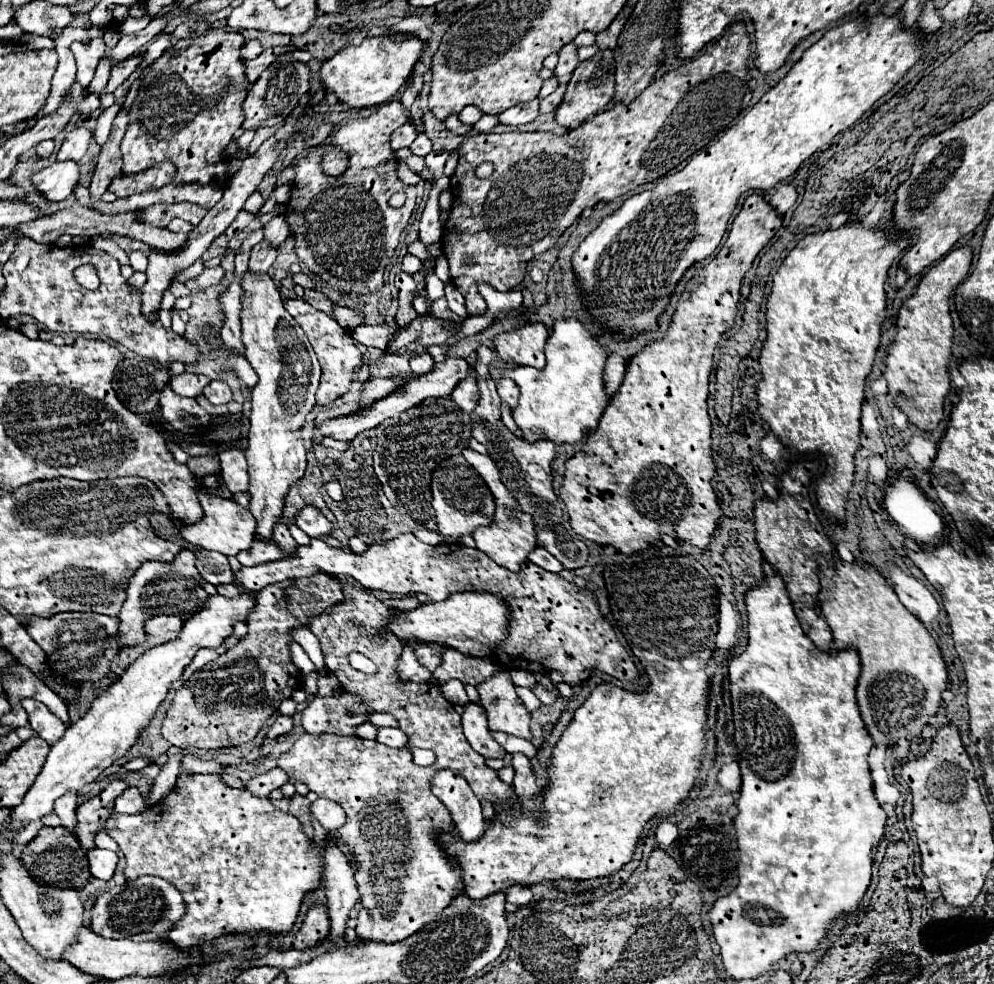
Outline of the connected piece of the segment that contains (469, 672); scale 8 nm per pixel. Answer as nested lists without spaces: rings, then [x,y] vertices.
[[[445,649],[441,665],[433,671],[433,679],[437,683],[445,683],[449,679],[459,679],[465,685],[479,685],[481,681],[491,679],[495,673],[495,665],[491,659],[477,659],[467,657],[455,649]]]

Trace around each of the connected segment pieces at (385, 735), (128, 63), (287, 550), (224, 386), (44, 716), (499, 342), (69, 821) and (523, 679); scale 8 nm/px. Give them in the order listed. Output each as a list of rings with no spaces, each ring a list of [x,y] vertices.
[[[379,727],[375,739],[385,743],[385,745],[389,745],[389,747],[405,747],[407,745],[405,733],[395,729],[395,727]]]
[[[139,53],[139,55],[133,55],[133,57],[129,57],[129,59],[125,59],[125,61],[119,61],[117,65],[113,65],[113,69],[111,69],[111,77],[109,77],[109,83],[107,83],[107,87],[105,87],[105,91],[109,91],[109,93],[113,93],[141,63],[143,63],[143,53]]]
[[[277,523],[277,527],[273,529],[273,541],[283,549],[285,555],[293,555],[295,549],[297,549],[297,543],[291,537],[291,533],[289,533],[289,529],[287,529],[285,523]]]
[[[218,380],[211,381],[203,389],[203,395],[213,405],[221,405],[221,403],[229,403],[229,401],[233,400],[233,394],[228,384]]]
[[[23,699],[21,705],[29,715],[29,725],[37,731],[41,739],[45,739],[47,743],[55,743],[57,739],[61,739],[67,727],[43,703],[35,699]]]
[[[539,321],[525,323],[515,331],[507,331],[495,337],[495,351],[503,361],[515,365],[529,365],[529,367],[545,367],[545,341],[549,333],[547,327]]]
[[[69,791],[55,801],[55,813],[59,815],[61,827],[65,827],[65,829],[73,829],[77,825],[77,796],[77,792]]]
[[[511,669],[511,681],[515,685],[521,685],[521,687],[527,687],[527,689],[533,689],[535,687],[535,677],[531,671],[525,671],[525,669]]]

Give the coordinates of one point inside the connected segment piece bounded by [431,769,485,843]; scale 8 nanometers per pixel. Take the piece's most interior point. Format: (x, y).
(447, 786)

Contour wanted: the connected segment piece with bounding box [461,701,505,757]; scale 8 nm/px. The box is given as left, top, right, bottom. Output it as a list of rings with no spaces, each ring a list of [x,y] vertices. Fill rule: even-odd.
[[[465,703],[463,705],[463,713],[461,713],[461,725],[463,725],[463,733],[469,741],[469,745],[483,757],[503,757],[505,749],[499,747],[493,737],[489,735],[489,727],[487,727],[487,717],[485,711],[479,703]]]

